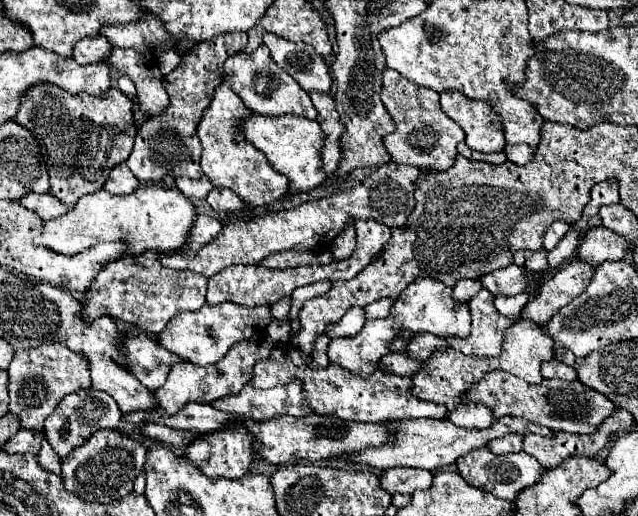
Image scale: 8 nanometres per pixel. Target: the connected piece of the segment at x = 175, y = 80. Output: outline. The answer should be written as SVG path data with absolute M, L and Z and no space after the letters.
M231 33L219 35L207 43L195 45L189 55L185 55L175 71L165 75L163 87L171 97L167 111L159 117L147 119L135 137L135 147L129 159L125 161L133 175L147 183L161 183L167 173L175 177L191 177L199 179L203 175L199 159L201 159L201 143L197 137L197 125L201 121L203 111L209 107L217 85L223 81L223 63L227 57L243 51L247 45L247 33Z

